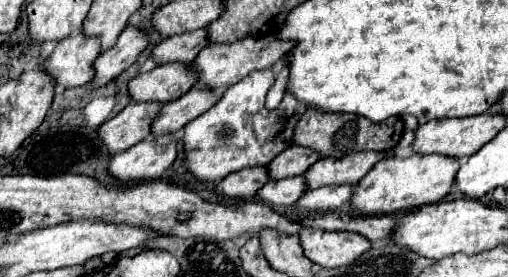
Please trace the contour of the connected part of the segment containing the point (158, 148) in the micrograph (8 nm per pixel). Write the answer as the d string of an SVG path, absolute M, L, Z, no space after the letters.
M172 135L150 137L128 151L114 155L108 163L108 175L120 183L152 181L158 179L176 159L176 139Z

